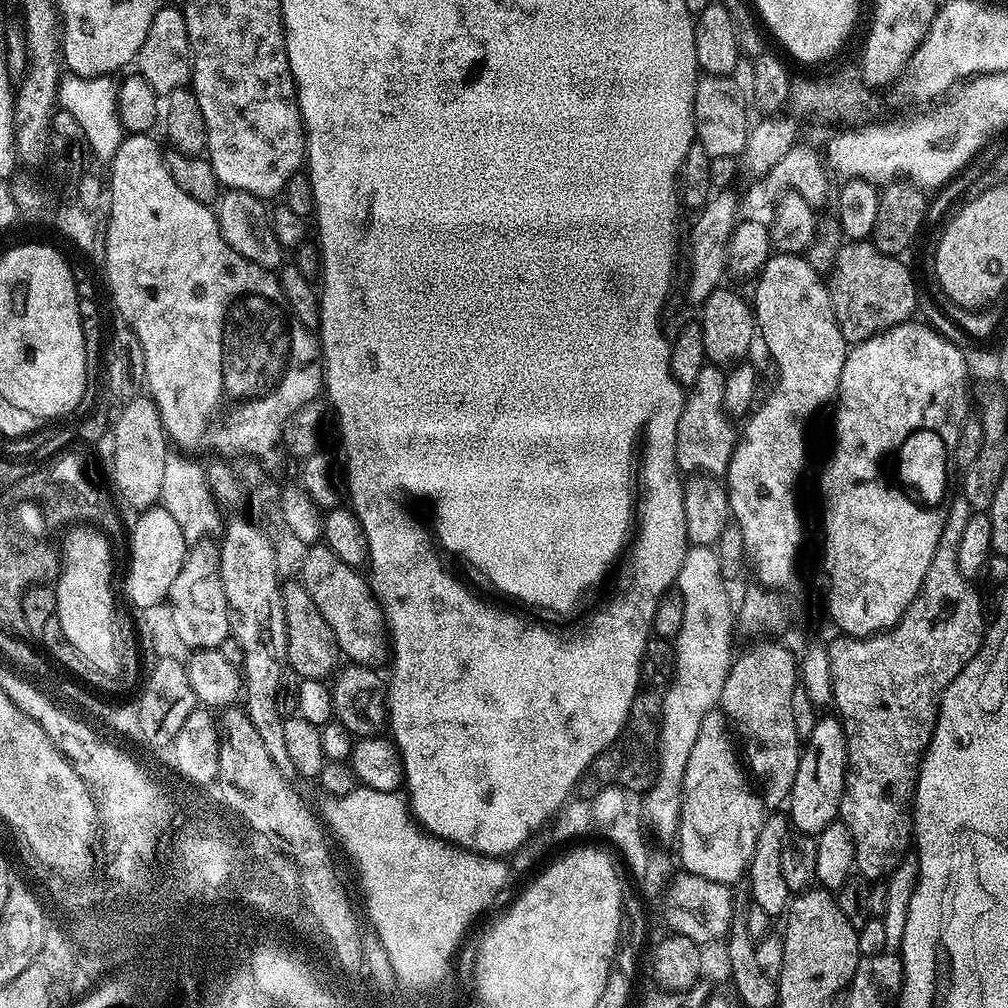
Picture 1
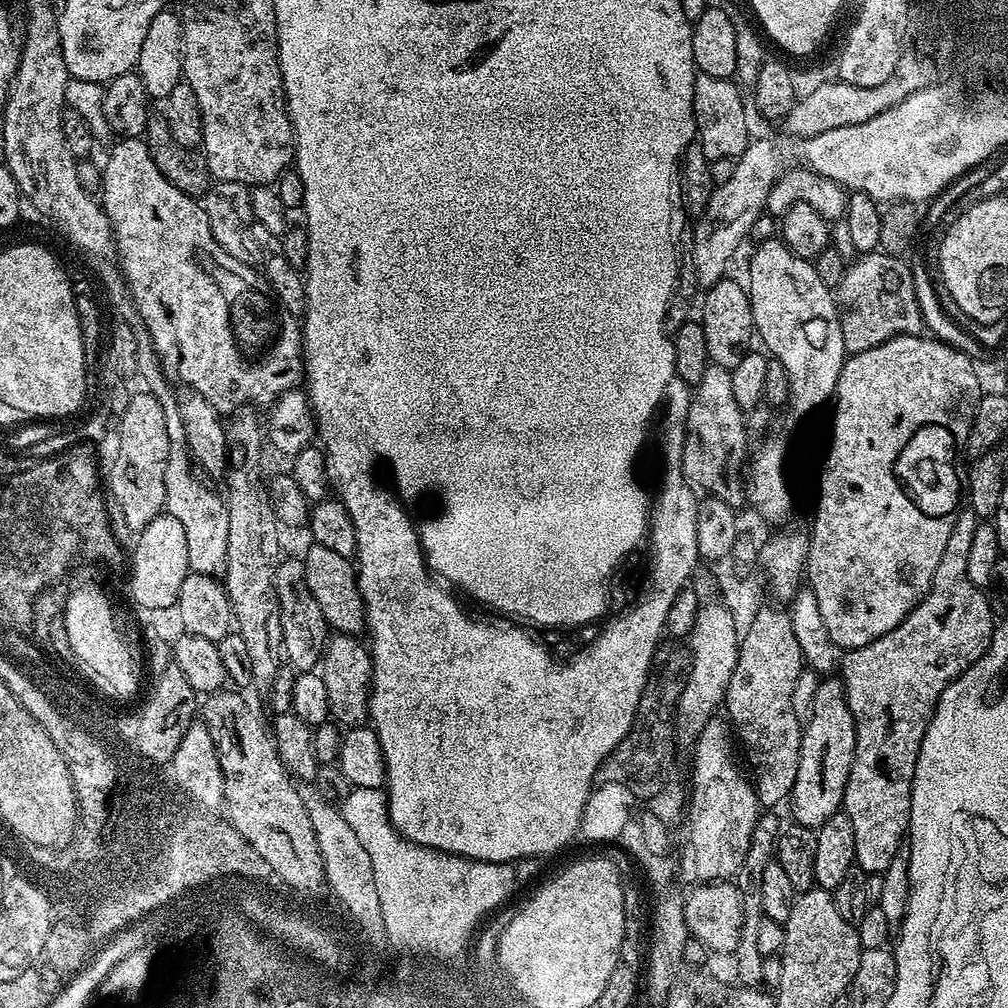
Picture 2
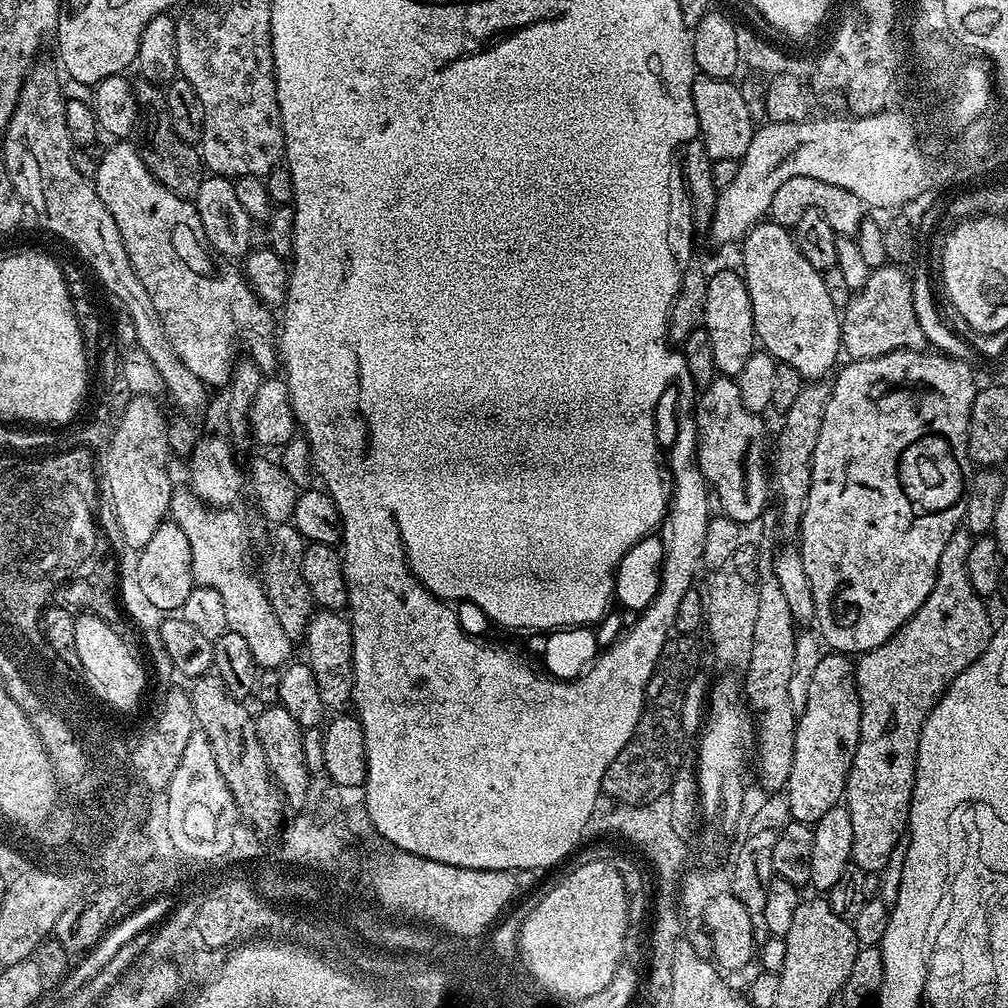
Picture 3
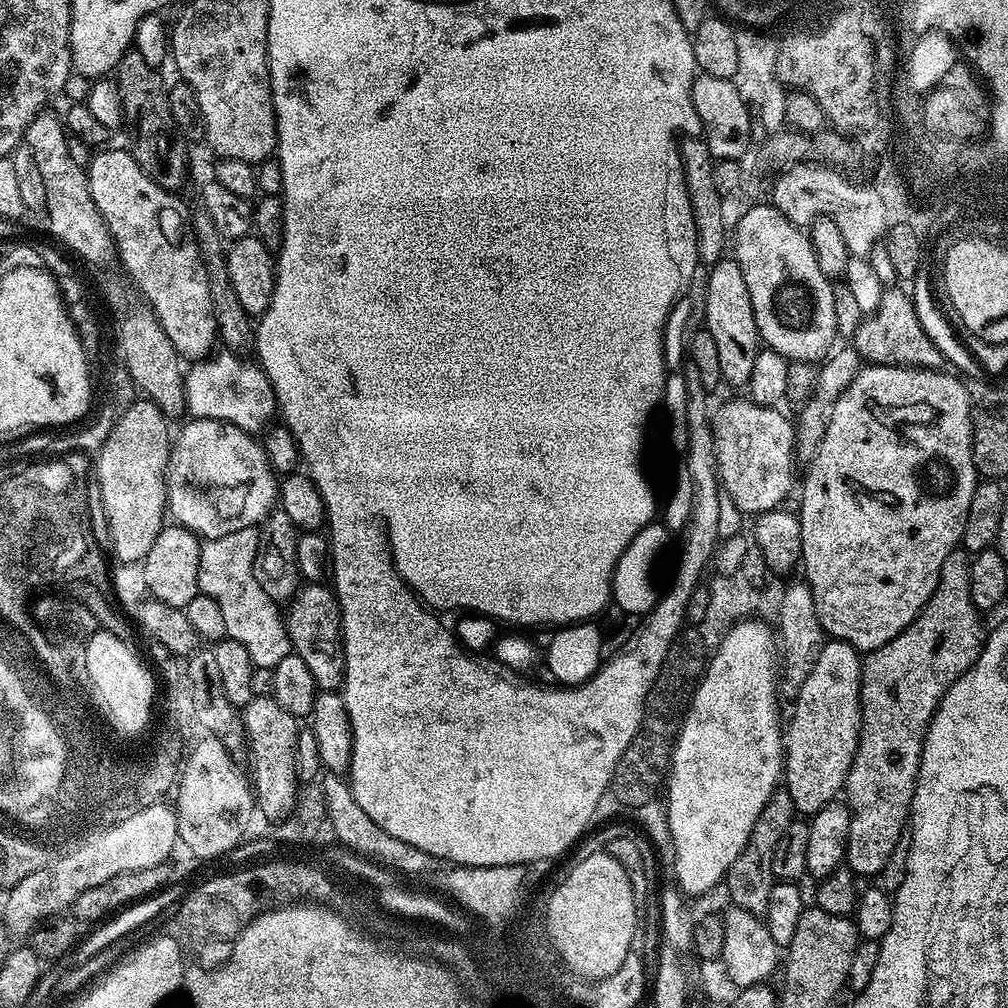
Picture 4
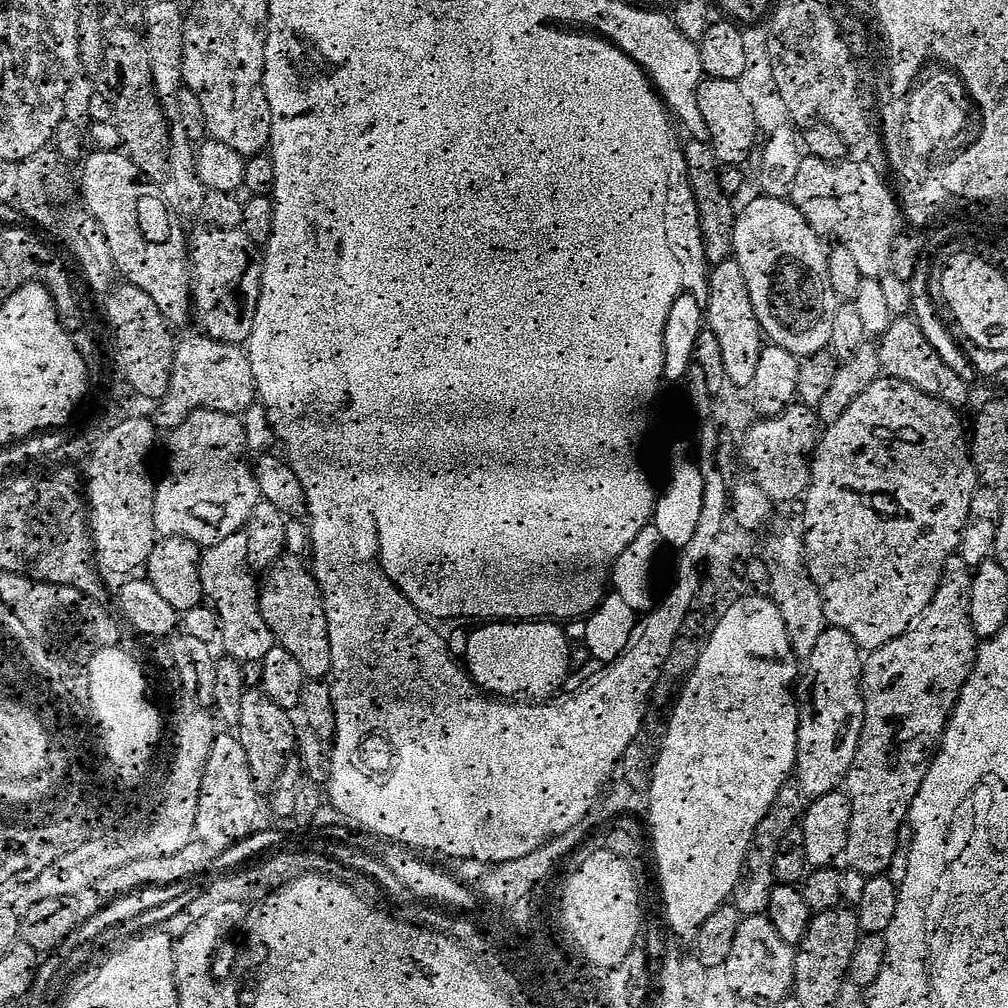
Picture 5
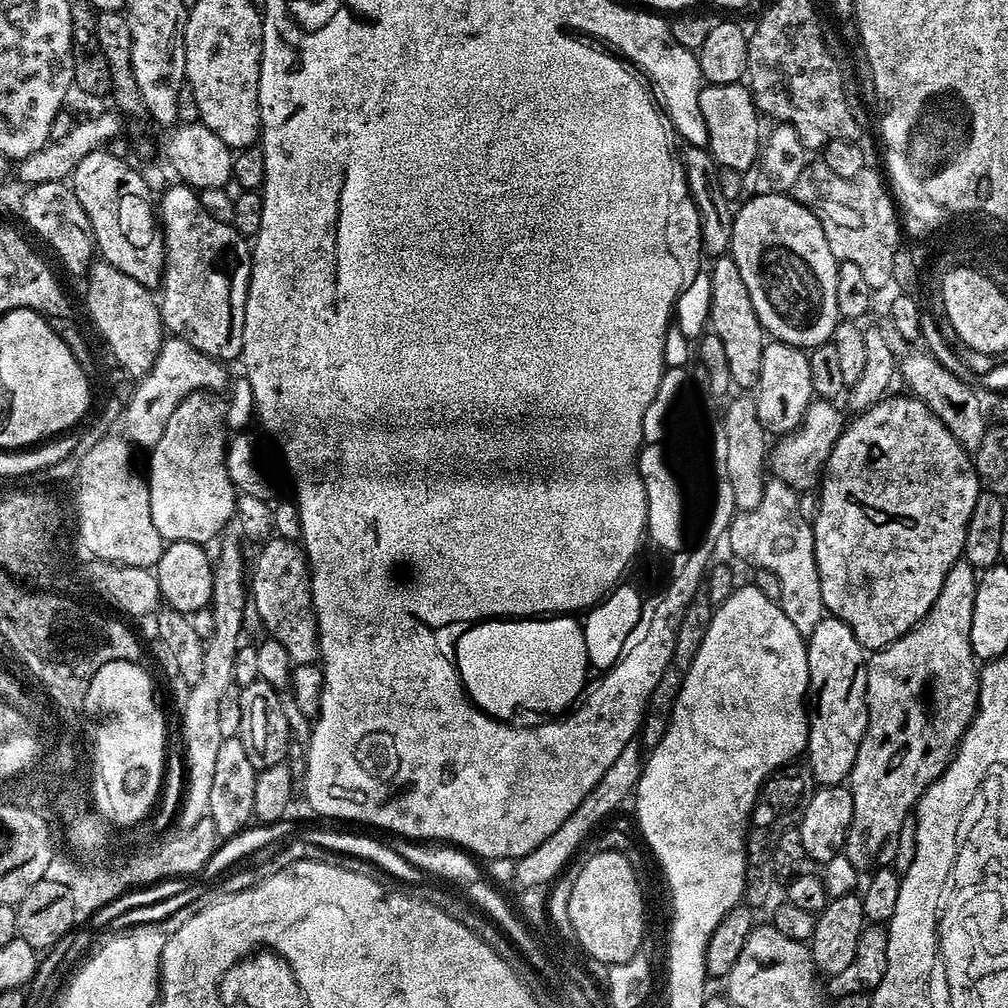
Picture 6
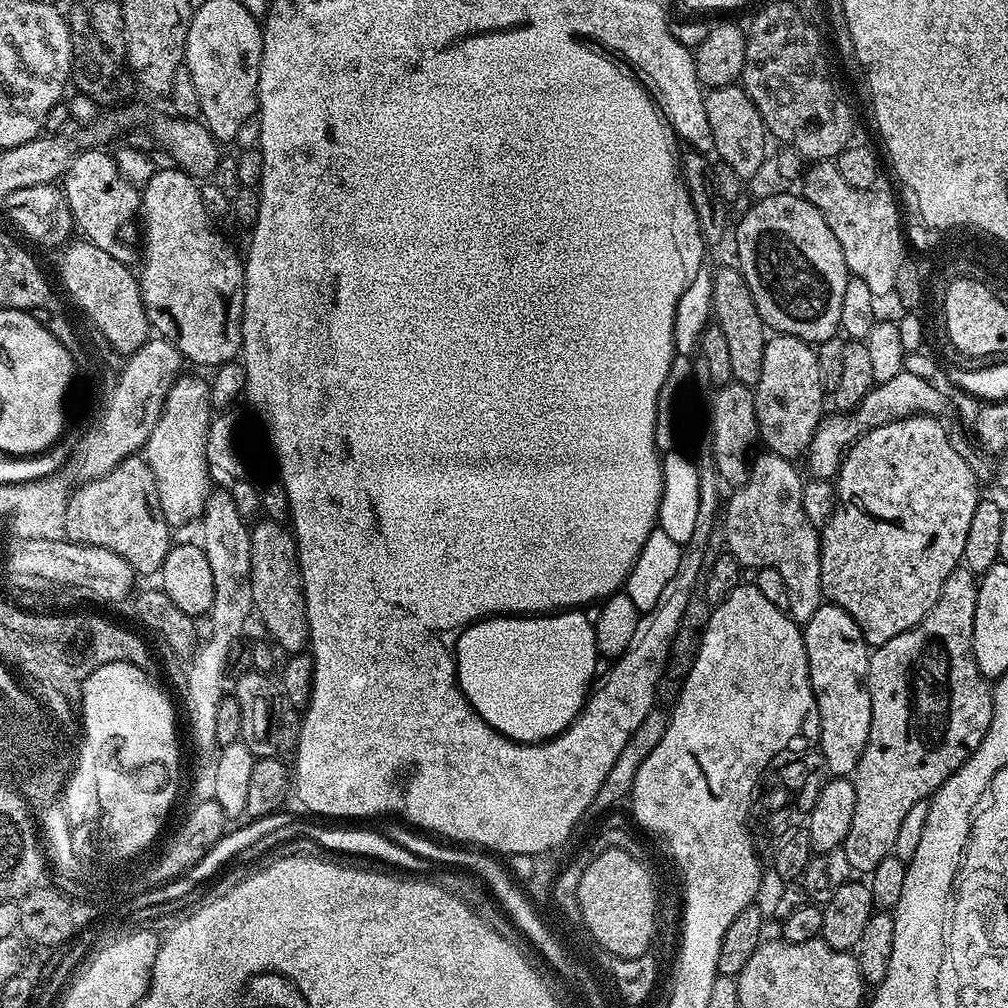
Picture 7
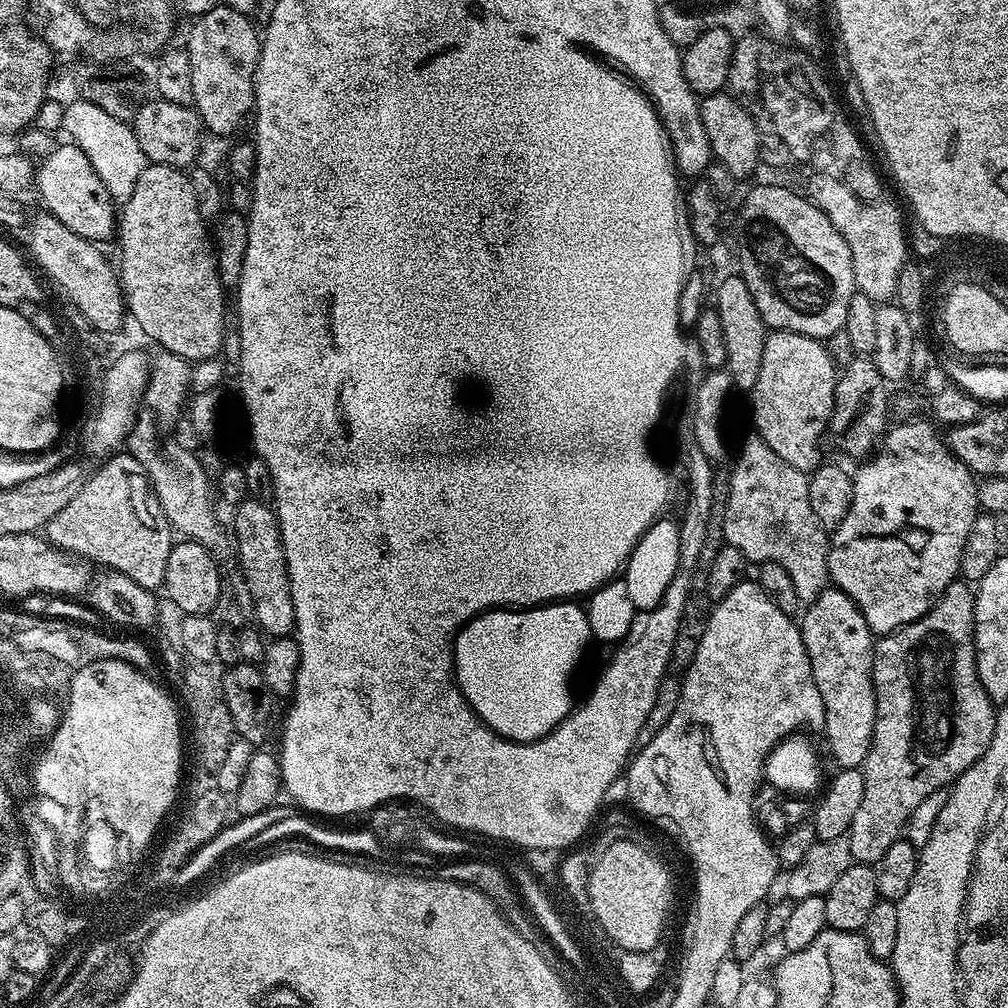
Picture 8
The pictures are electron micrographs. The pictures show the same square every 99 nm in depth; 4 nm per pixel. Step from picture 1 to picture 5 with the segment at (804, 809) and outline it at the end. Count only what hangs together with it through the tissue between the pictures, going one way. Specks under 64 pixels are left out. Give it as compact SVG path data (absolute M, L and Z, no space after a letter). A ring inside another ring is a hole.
M825 626L822 635L818 637L818 643L814 645L814 650L810 650L807 660L803 661L802 671L794 688L798 718L794 780L805 797L811 798L837 791L845 783L864 725L864 694L860 690L861 667L862 652L856 647L854 638L850 638L846 630L831 626Z

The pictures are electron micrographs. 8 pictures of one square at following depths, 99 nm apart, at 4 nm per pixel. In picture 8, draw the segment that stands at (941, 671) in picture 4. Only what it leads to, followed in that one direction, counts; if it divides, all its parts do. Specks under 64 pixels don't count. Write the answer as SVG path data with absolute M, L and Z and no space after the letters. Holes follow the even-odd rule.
M957 578L952 581L950 586L946 586L946 590L940 596L940 601L925 616L910 622L905 628L899 628L897 632L890 632L887 636L879 637L875 641L872 650L872 685L876 691L876 721L872 731L872 745L862 765L864 773L862 802L858 805L858 810L854 814L854 822L850 822L850 830L847 834L852 858L857 864L876 865L882 858L882 854L886 854L886 850L890 850L890 846L894 846L894 842L901 839L910 814L914 814L914 810L922 803L922 798L934 794L934 790L942 790L955 784L957 778L966 769L974 766L974 762L978 762L978 758L982 758L982 754L988 749L990 742L994 738L998 708L997 705L992 703L978 678L978 670L976 669L976 631L974 630L975 609L976 598L973 589L963 579Z

